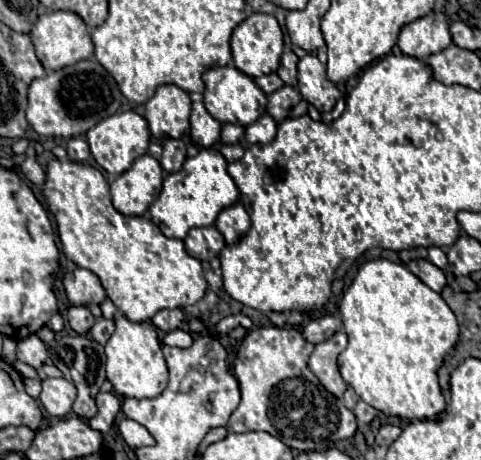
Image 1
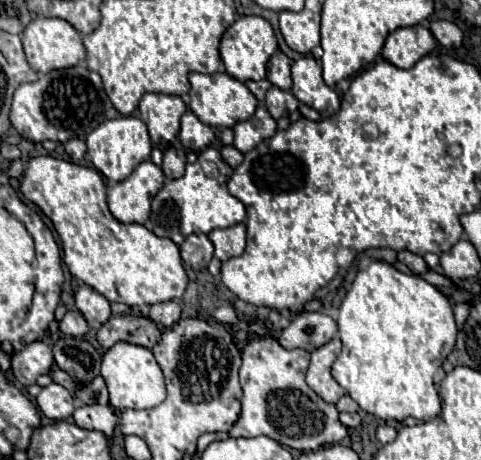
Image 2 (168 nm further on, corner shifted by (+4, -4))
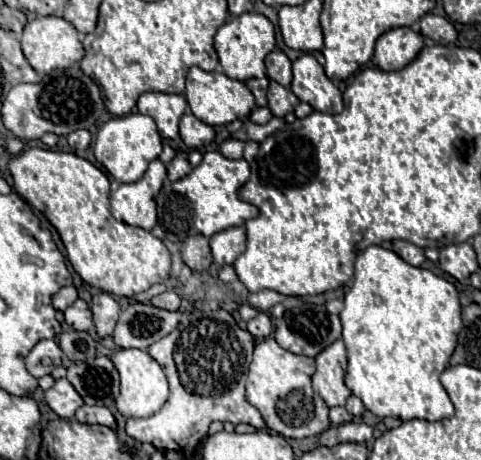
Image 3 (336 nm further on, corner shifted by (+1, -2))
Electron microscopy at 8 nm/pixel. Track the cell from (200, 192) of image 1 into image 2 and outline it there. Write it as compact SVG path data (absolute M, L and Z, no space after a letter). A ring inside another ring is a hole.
M206 148L200 152L194 164L186 166L186 172L178 180L166 180L162 190L152 198L152 224L154 234L168 238L174 244L182 244L190 234L210 234L214 228L230 228L246 220L246 206L228 192L228 180L232 168L222 160L220 152Z

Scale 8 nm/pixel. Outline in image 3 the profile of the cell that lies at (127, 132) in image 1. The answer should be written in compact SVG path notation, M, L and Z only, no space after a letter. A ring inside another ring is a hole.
M127 114L127 116L111 118L99 128L93 152L95 152L97 162L103 164L105 170L115 180L137 182L145 174L149 162L161 154L161 136L151 118L143 114Z

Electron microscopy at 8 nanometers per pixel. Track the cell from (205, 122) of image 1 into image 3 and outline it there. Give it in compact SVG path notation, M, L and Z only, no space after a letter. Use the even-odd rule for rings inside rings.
M191 112L183 114L181 124L179 124L179 132L181 132L181 138L183 138L185 146L197 148L197 150L203 150L203 148L211 146L213 138L215 138L215 130L209 124L197 120Z

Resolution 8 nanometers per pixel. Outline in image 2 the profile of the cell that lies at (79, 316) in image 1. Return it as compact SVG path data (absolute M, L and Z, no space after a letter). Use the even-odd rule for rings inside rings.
M68 310L66 316L60 320L60 330L66 336L84 336L90 328L78 310Z

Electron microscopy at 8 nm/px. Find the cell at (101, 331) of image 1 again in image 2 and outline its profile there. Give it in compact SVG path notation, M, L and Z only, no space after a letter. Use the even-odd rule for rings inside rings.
M112 316L108 324L98 330L98 342L102 348L112 348L116 342L130 342L144 348L154 348L160 342L162 328L146 316Z

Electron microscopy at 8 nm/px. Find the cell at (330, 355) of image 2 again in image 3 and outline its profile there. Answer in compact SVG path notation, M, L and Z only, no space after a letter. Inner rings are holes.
M339 338L323 352L319 352L315 356L315 362L317 362L317 370L313 376L313 390L325 400L329 408L345 406L347 398L351 396L351 390L343 382L343 374L347 366L343 340Z

